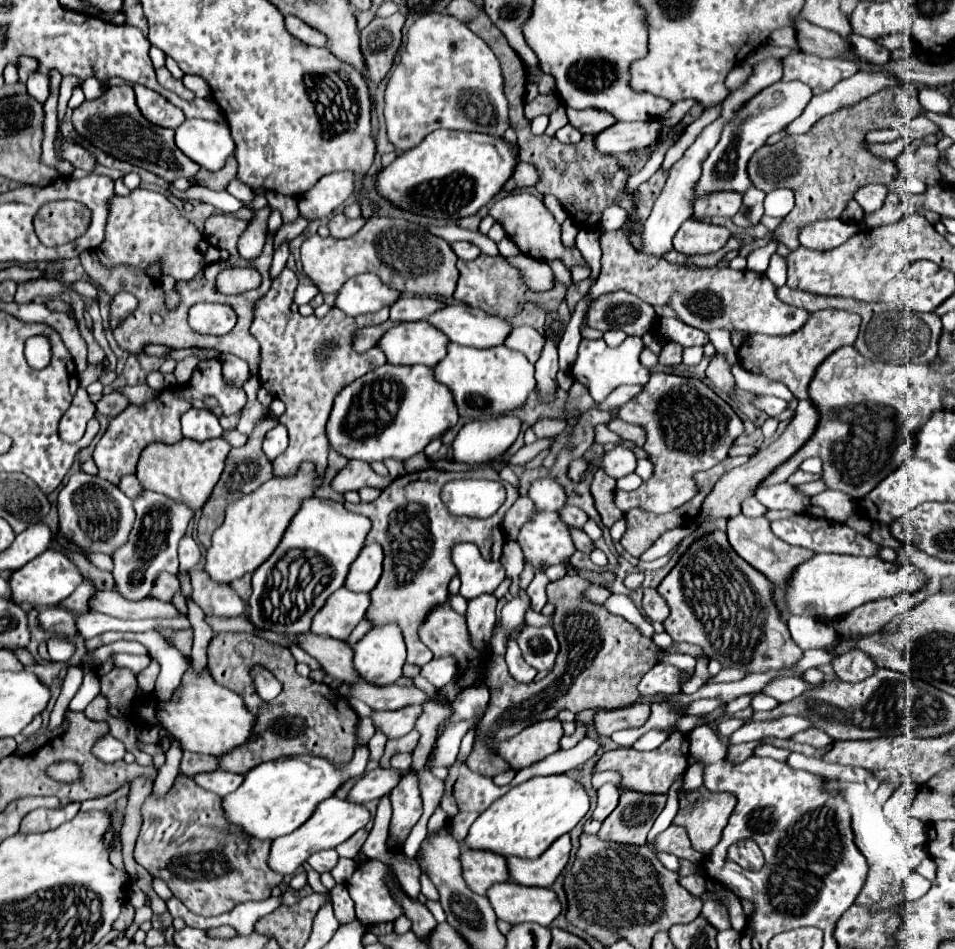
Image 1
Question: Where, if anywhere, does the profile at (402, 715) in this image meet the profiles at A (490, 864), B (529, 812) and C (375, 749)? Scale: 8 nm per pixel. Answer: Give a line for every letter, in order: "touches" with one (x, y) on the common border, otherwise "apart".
A: apart
B: apart
C: touches (381, 732)

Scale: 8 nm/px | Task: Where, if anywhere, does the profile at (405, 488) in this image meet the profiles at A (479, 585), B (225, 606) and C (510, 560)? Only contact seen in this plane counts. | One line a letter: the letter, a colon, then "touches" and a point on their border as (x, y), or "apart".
A: touches (477, 548)
B: apart
C: touches (502, 550)

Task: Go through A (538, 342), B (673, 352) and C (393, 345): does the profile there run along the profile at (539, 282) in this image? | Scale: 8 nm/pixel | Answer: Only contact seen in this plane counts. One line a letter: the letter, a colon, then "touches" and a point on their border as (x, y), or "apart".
A: apart
B: apart
C: apart

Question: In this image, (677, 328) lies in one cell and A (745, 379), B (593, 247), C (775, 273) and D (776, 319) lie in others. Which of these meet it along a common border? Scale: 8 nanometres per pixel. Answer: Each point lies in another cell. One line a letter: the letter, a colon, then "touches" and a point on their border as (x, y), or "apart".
A: apart
B: apart
C: apart
D: touches (692, 326)

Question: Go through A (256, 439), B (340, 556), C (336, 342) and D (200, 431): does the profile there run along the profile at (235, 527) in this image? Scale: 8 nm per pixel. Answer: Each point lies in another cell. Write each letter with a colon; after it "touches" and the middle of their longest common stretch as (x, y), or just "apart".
A: touches (228, 507)
B: touches (282, 536)
C: touches (298, 471)
D: apart

